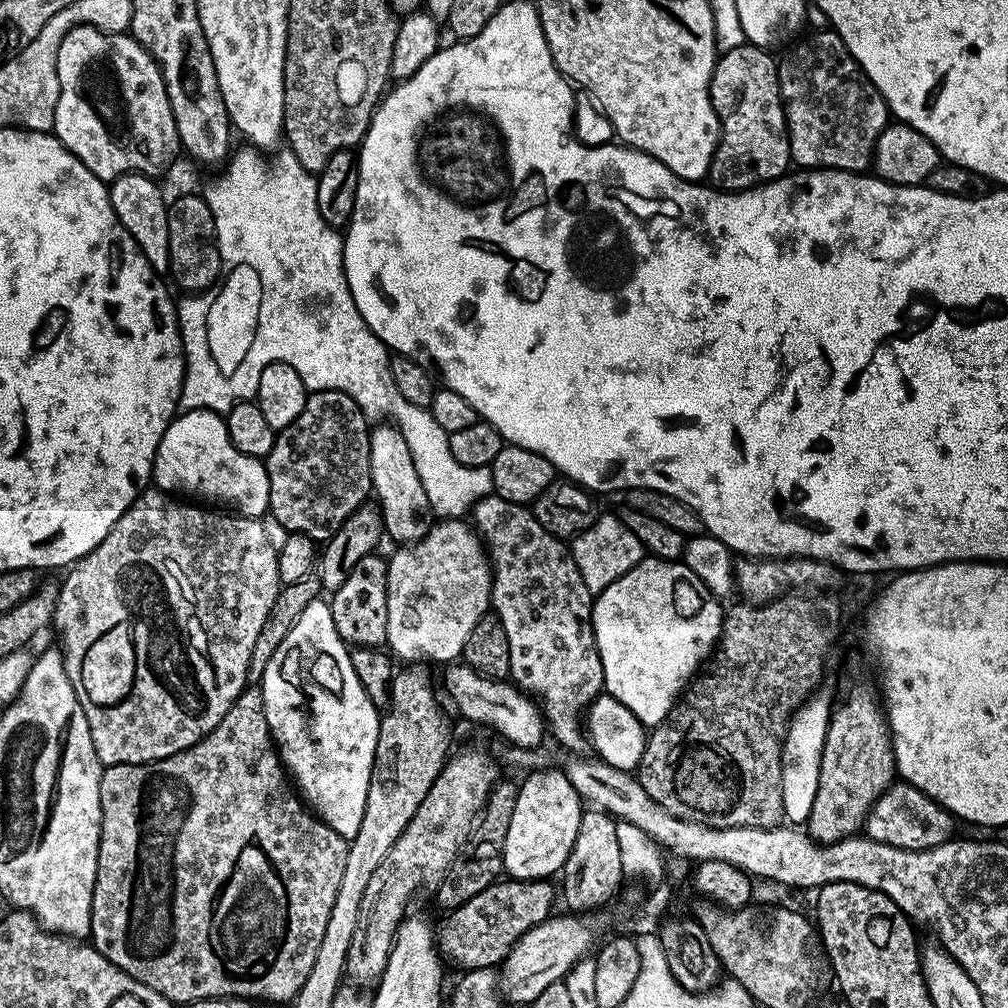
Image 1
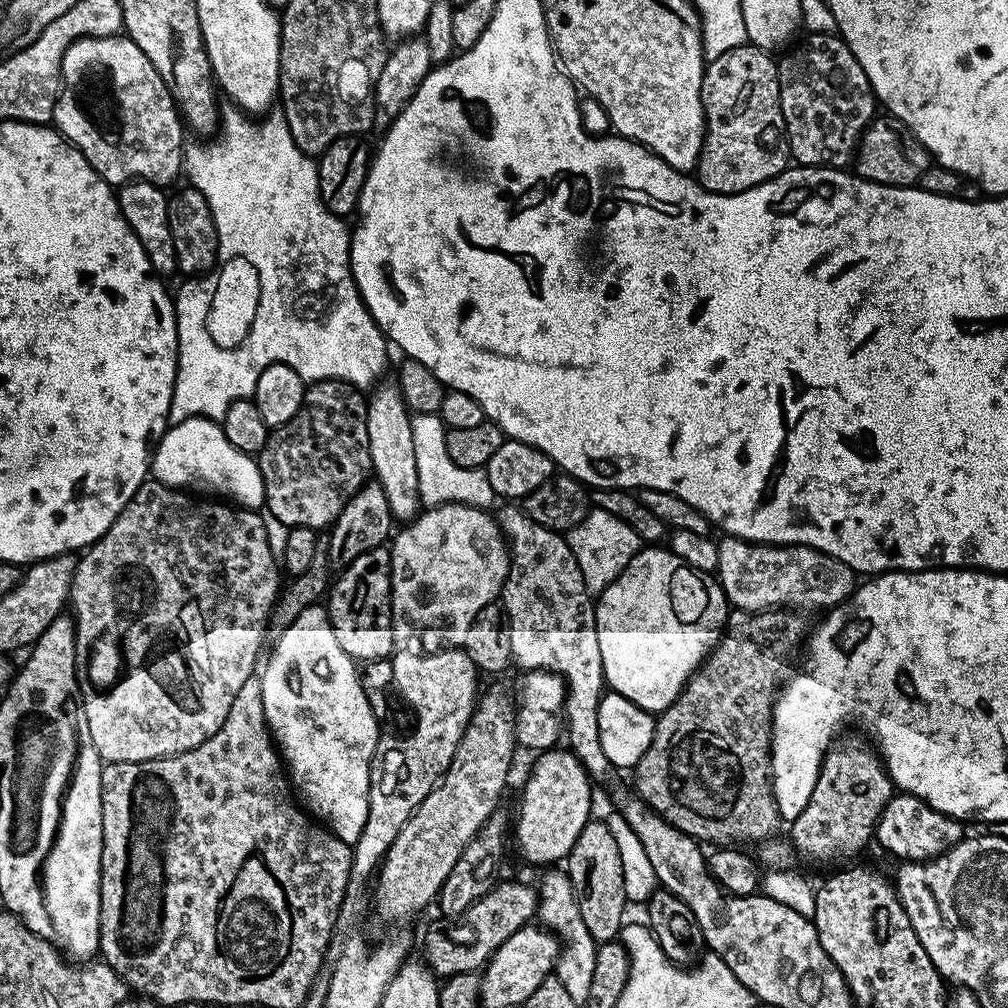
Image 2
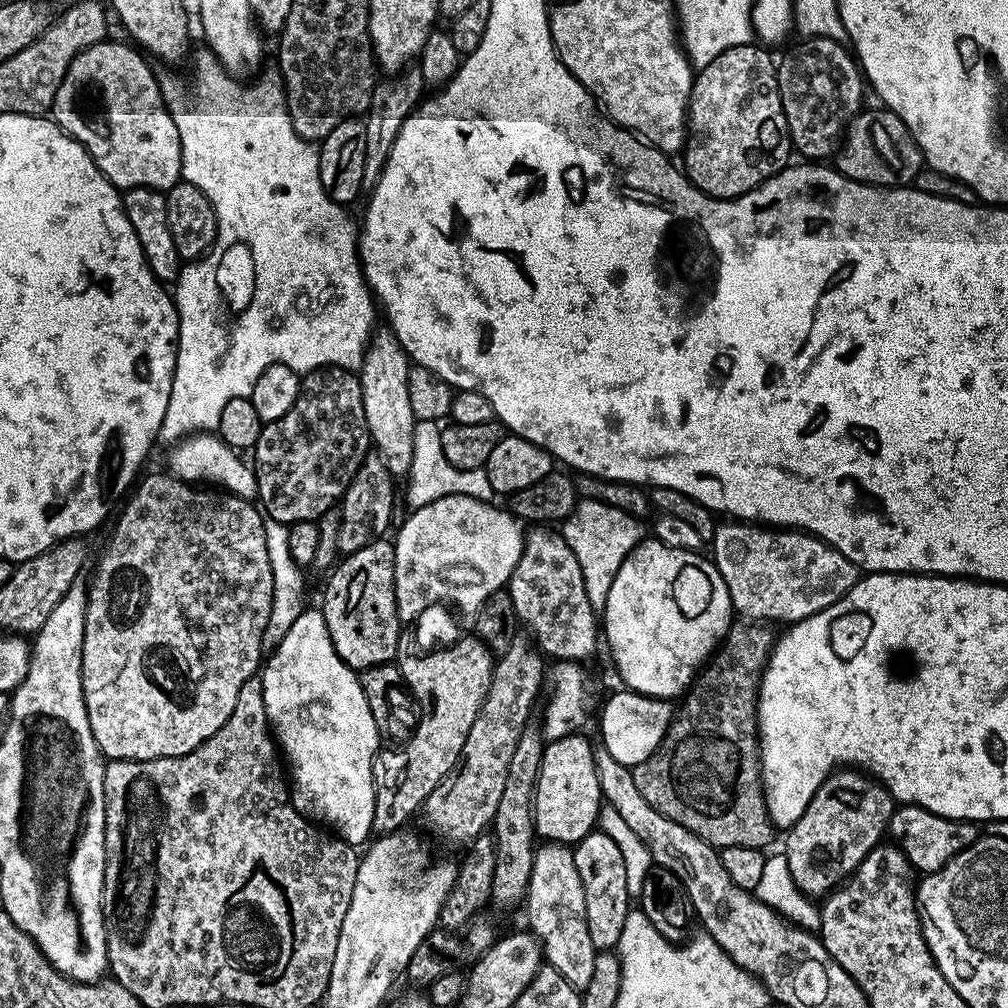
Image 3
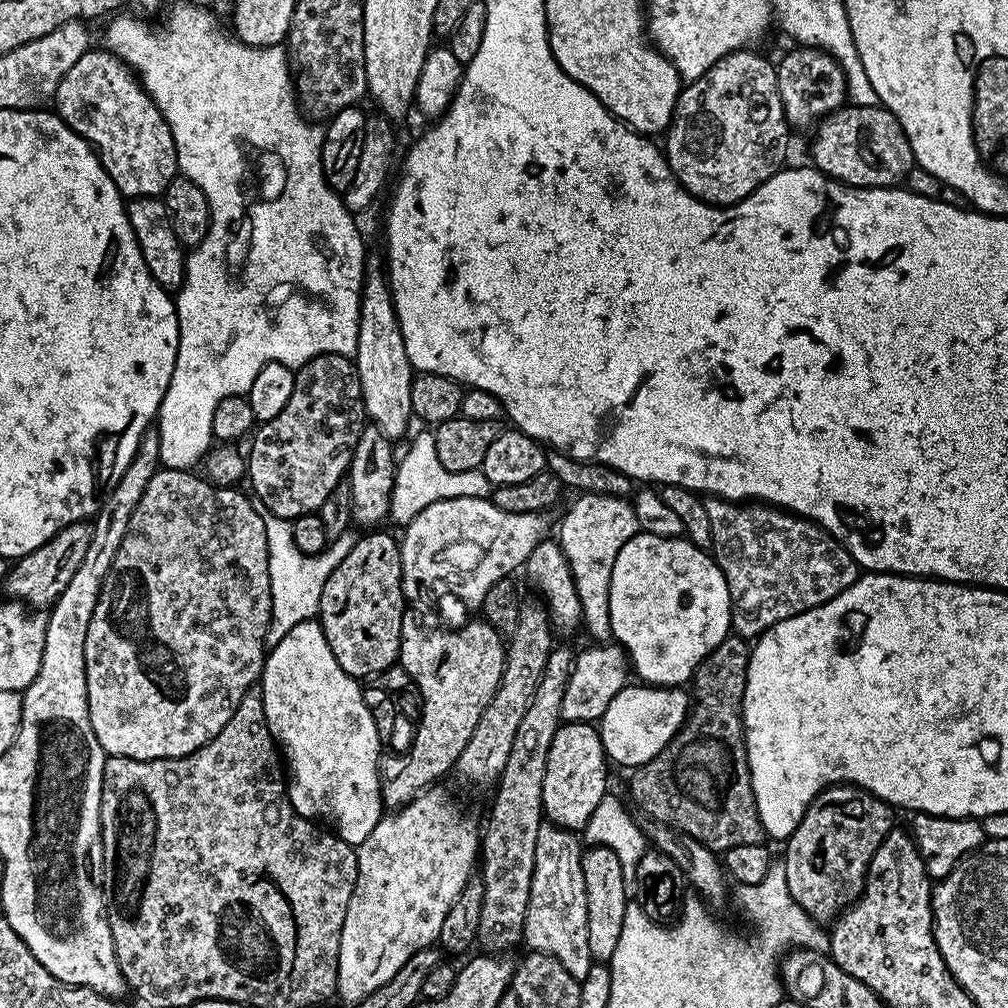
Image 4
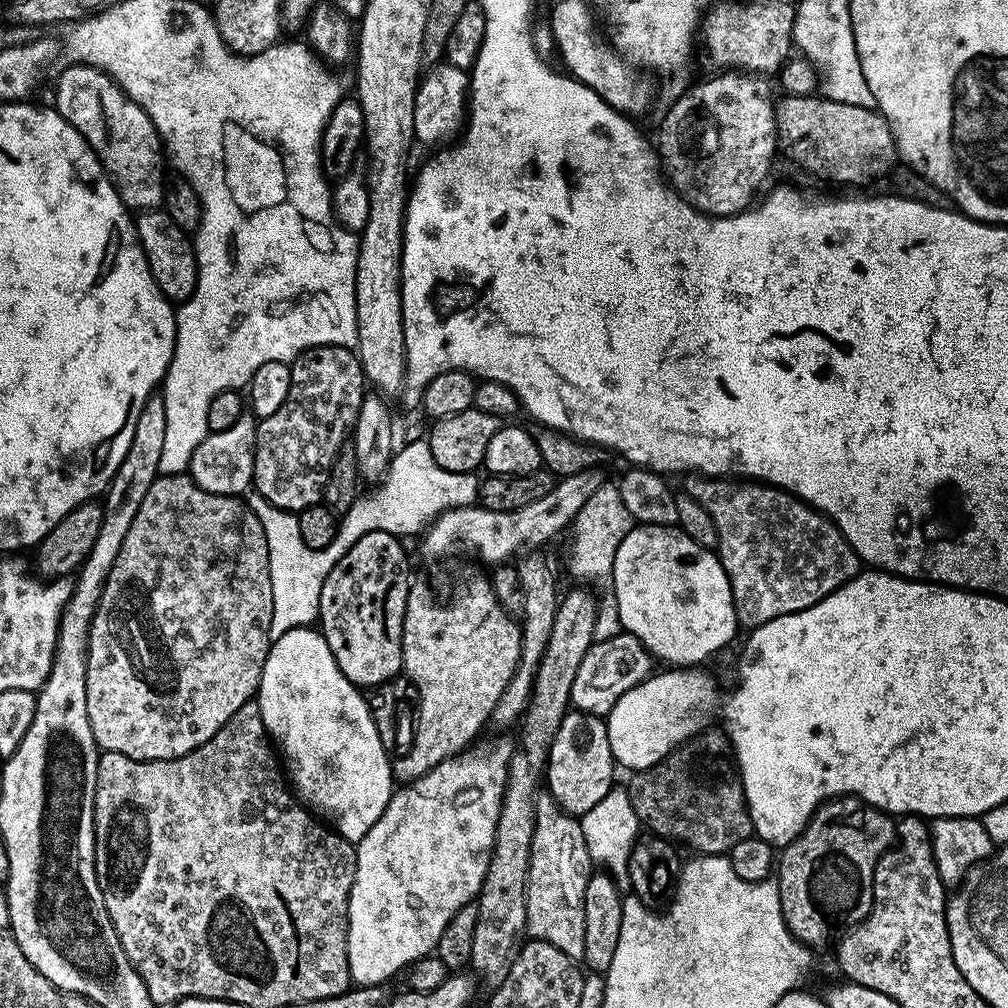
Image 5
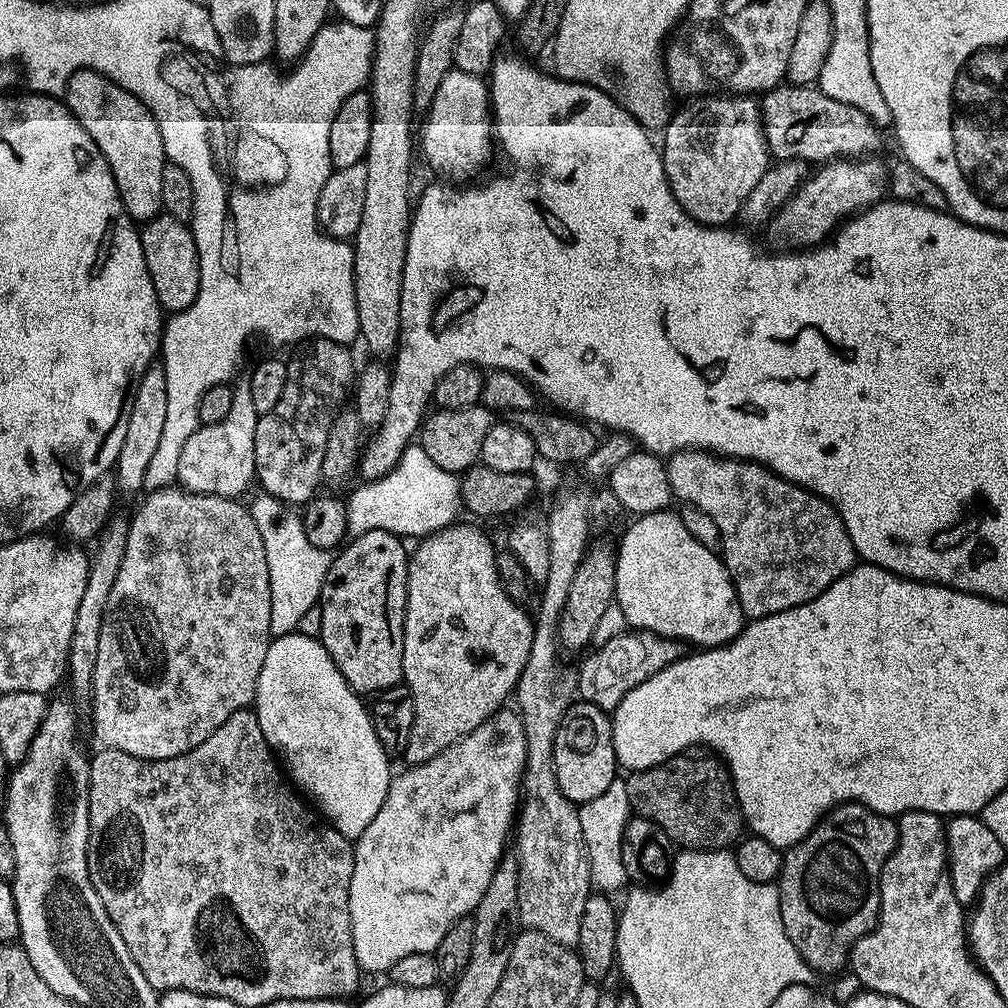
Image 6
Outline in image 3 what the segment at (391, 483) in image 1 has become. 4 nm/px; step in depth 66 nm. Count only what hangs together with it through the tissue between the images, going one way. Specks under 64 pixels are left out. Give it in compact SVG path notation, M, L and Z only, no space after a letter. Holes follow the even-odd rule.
M377 327L360 363L358 375L362 386L362 406L366 414L367 435L375 451L384 459L393 478L400 478L412 468L412 455L416 441L414 410L410 410L410 393L406 391L406 378L410 361L404 347L397 342L392 329Z

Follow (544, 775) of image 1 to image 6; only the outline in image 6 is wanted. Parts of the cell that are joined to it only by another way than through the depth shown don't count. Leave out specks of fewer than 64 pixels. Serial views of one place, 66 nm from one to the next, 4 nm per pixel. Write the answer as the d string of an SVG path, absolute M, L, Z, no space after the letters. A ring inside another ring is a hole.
M587 702L569 703L554 738L554 774L558 778L558 790L570 798L574 805L581 805L598 798L613 779L618 776L618 761L616 751L612 745L612 718L605 709Z

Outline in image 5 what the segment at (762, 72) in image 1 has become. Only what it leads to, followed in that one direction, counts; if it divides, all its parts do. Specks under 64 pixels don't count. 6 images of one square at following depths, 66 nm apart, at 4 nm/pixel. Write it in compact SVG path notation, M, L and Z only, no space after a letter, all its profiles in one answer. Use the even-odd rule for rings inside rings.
M728 70L712 75L716 76L701 84L693 83L663 113L658 159L665 177L689 206L705 216L732 216L757 199L756 191L763 186L776 152L778 156L776 105L763 75L733 74Z

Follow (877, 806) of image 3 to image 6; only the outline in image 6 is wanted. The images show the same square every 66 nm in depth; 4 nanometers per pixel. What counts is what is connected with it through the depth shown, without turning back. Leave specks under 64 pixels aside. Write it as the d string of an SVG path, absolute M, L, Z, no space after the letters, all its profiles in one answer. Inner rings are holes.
M845 802L837 804L835 809L828 813L806 838L802 838L798 843L792 845L791 848L784 852L784 865L780 868L780 879L778 887L780 890L780 913L782 914L782 926L784 932L790 938L790 942L794 942L794 946L798 950L798 954L802 954L802 958L810 967L813 973L820 972L840 972L845 971L846 965L849 963L852 955L852 948L856 945L856 941L863 938L867 932L872 931L876 927L876 922L880 918L880 875L882 874L882 866L890 858L890 854L896 849L896 837L898 835L898 824L891 816L885 816L878 812L873 812L864 804L855 802Z

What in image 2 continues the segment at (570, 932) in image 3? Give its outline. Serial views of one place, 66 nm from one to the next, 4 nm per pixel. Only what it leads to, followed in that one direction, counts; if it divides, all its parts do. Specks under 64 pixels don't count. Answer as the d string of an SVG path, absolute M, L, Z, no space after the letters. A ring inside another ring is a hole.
M548 870L538 883L540 906L538 920L561 943L560 956L556 960L554 974L562 986L574 998L577 1006L587 1005L590 998L590 986L593 985L595 954L597 950L596 939L586 930L586 922L582 922L580 897L577 896L574 886L570 882L567 871ZM560 871L560 872L556 872Z

